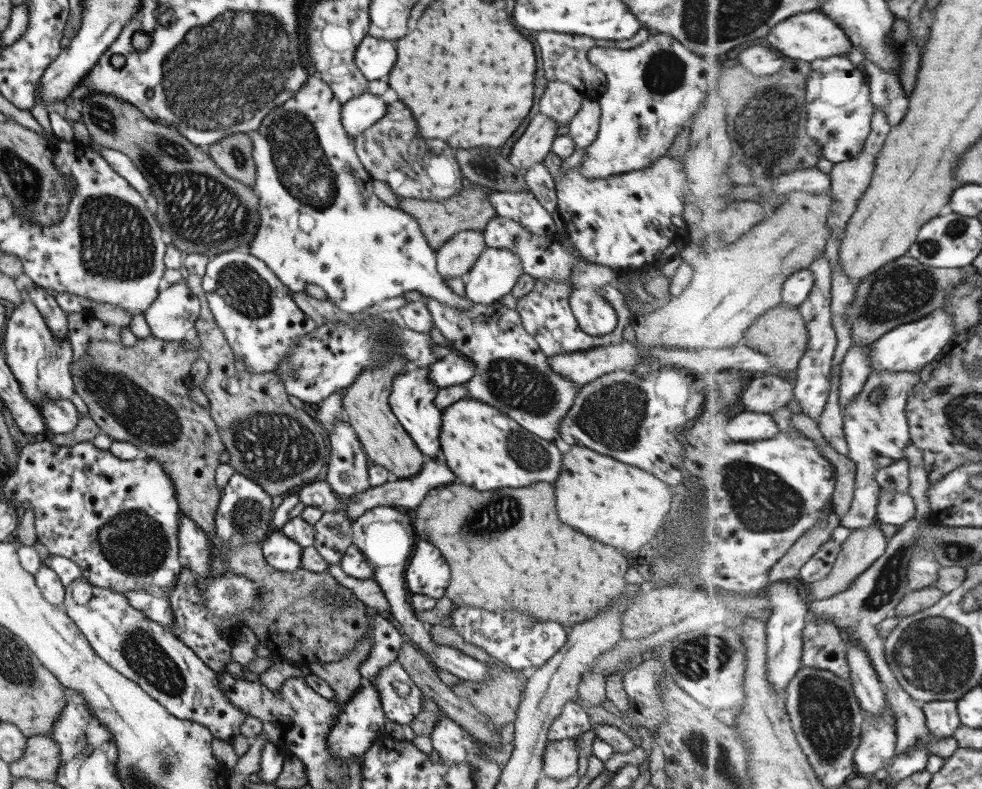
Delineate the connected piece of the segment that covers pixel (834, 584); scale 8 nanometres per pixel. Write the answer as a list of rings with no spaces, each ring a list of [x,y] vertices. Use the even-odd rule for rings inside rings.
[[[877,524],[848,532],[848,539],[843,543],[832,571],[823,580],[809,583],[812,598],[815,602],[824,601],[826,598],[831,598],[847,590],[860,574],[867,571],[876,560],[879,560],[885,554],[887,547],[887,538],[885,538],[885,534]]]

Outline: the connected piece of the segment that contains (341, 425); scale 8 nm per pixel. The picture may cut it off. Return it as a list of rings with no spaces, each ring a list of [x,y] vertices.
[[[336,420],[334,427],[329,432],[328,441],[330,451],[326,461],[327,470],[324,481],[330,486],[330,490],[339,496],[340,499],[345,500],[351,499],[367,490],[370,487],[368,483],[368,466],[365,463],[368,458],[350,424],[346,420]]]

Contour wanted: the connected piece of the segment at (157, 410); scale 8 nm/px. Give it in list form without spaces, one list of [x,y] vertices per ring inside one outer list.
[[[149,336],[143,339],[137,339],[135,344],[131,346],[123,346],[120,342],[92,340],[89,347],[86,348],[86,355],[81,360],[73,360],[70,364],[70,376],[71,381],[74,384],[74,392],[76,392],[81,400],[85,403],[88,410],[88,417],[100,428],[101,432],[106,434],[109,439],[119,442],[128,442],[136,446],[143,456],[147,456],[149,459],[155,459],[163,468],[167,476],[172,480],[176,495],[176,501],[178,504],[181,515],[188,516],[204,533],[205,536],[213,541],[217,541],[215,529],[214,529],[214,515],[215,508],[217,507],[220,492],[214,483],[214,470],[219,464],[217,456],[224,450],[222,441],[219,438],[217,429],[214,422],[211,420],[210,412],[207,407],[201,407],[196,403],[193,403],[187,396],[187,386],[185,382],[189,382],[187,378],[190,377],[189,371],[194,364],[199,352],[193,349],[184,349],[181,345],[181,341],[164,341],[159,340],[153,336]]]

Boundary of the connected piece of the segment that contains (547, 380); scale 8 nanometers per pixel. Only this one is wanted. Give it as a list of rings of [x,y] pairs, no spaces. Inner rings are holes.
[[[420,295],[420,298],[422,297],[427,300],[425,306],[430,314],[432,324],[441,332],[443,338],[450,342],[450,346],[454,348],[452,351],[463,354],[467,360],[475,365],[473,377],[464,382],[465,398],[481,400],[485,404],[499,409],[499,412],[516,421],[519,426],[532,432],[533,435],[552,442],[561,453],[567,452],[570,445],[560,439],[558,426],[564,414],[573,404],[574,396],[577,394],[580,385],[564,380],[547,367],[546,356],[539,350],[535,339],[525,332],[517,312],[509,310],[500,302],[498,302],[499,310],[493,306],[493,303],[487,305],[475,303],[467,309],[459,311],[459,309],[443,305],[443,303],[439,303],[431,297]]]

